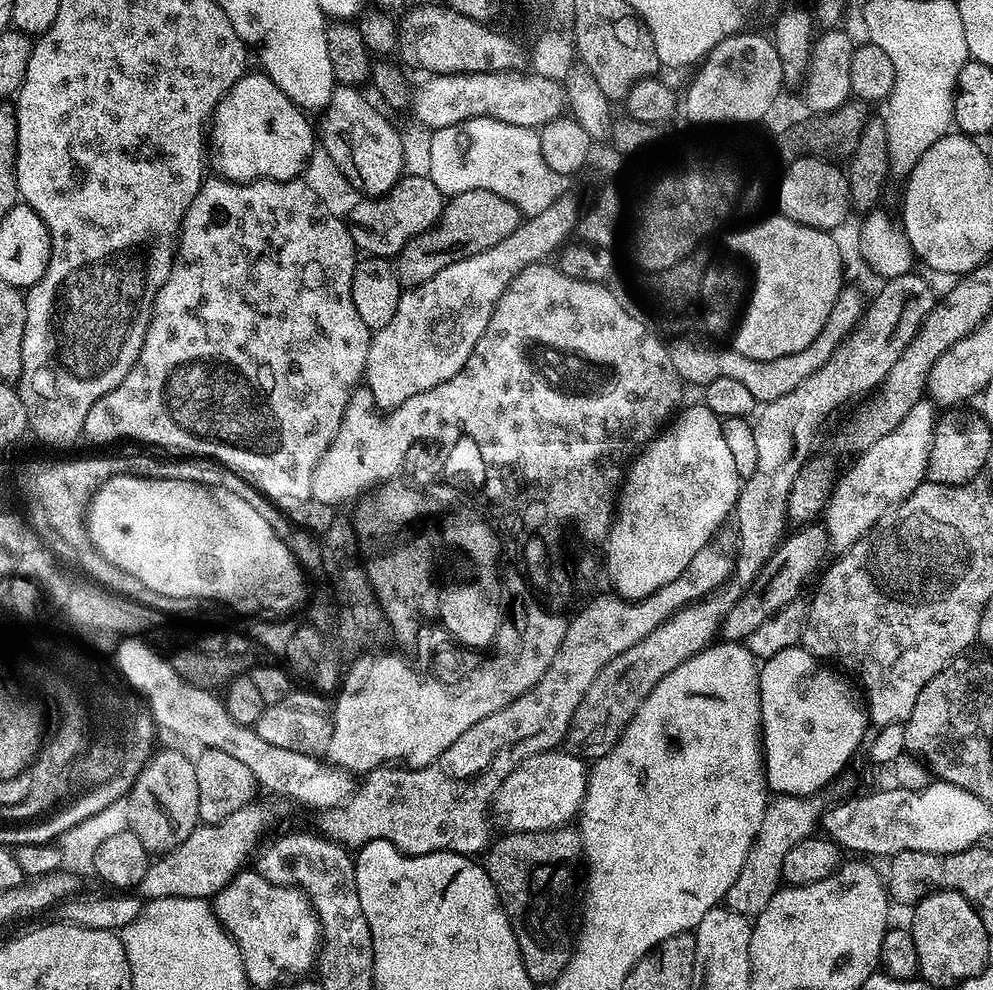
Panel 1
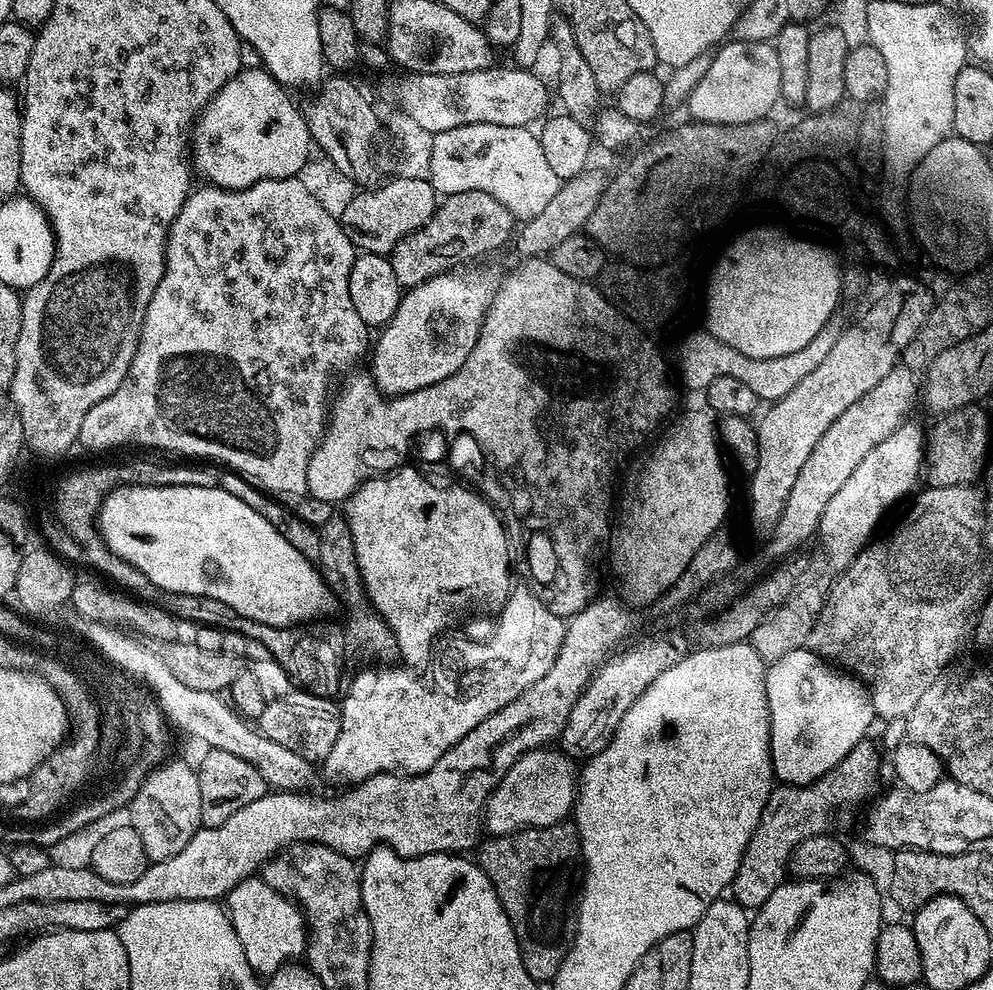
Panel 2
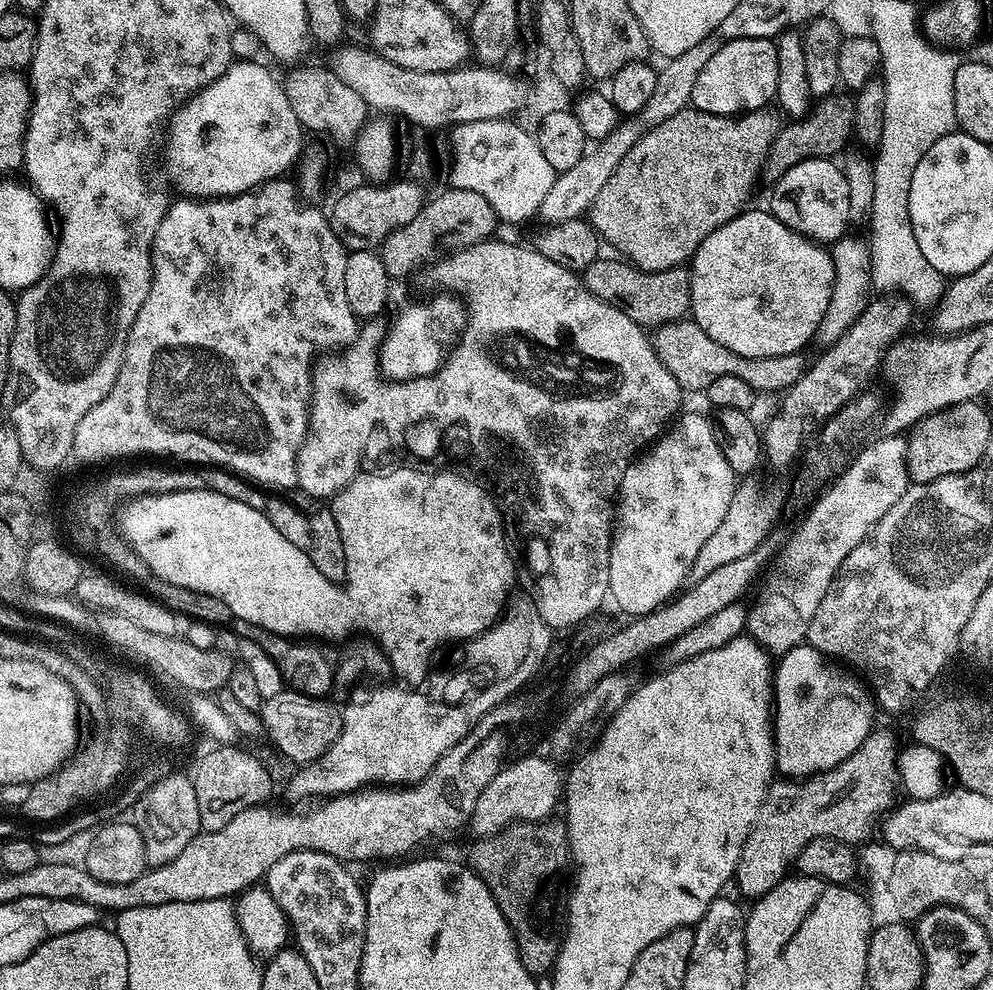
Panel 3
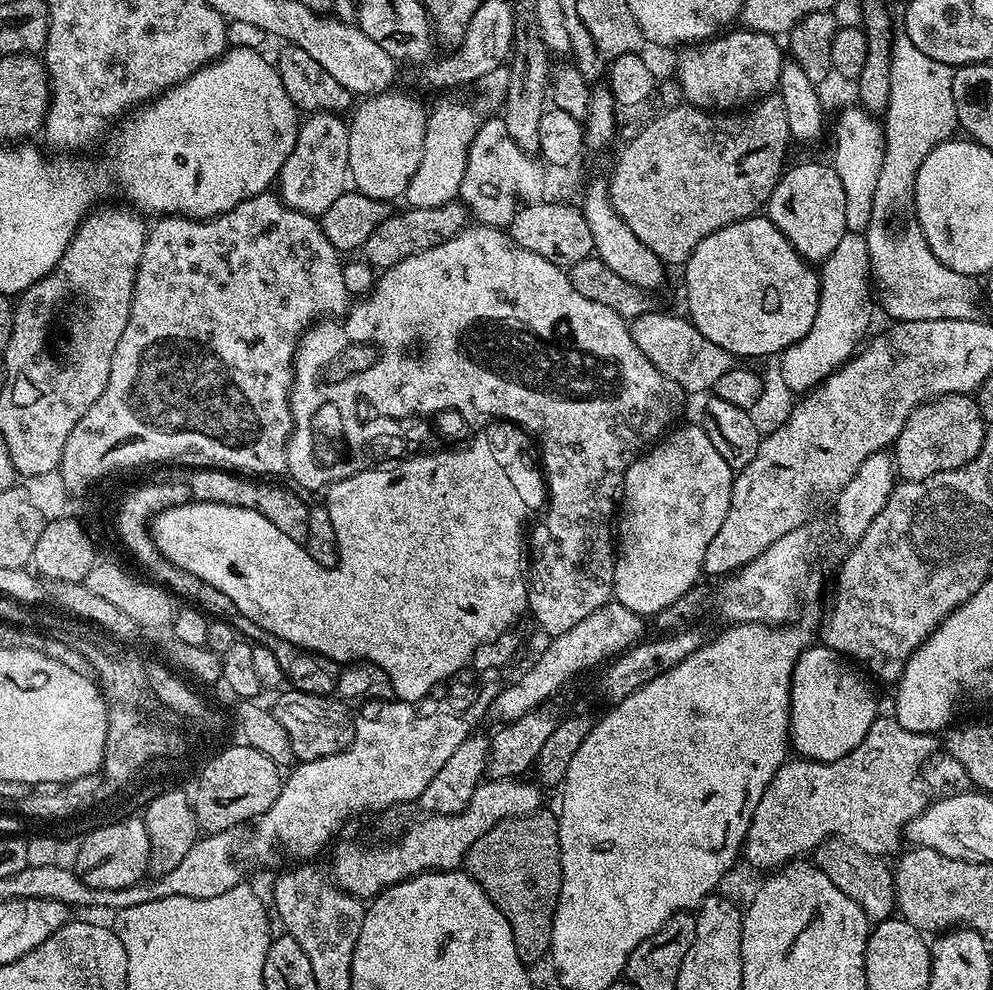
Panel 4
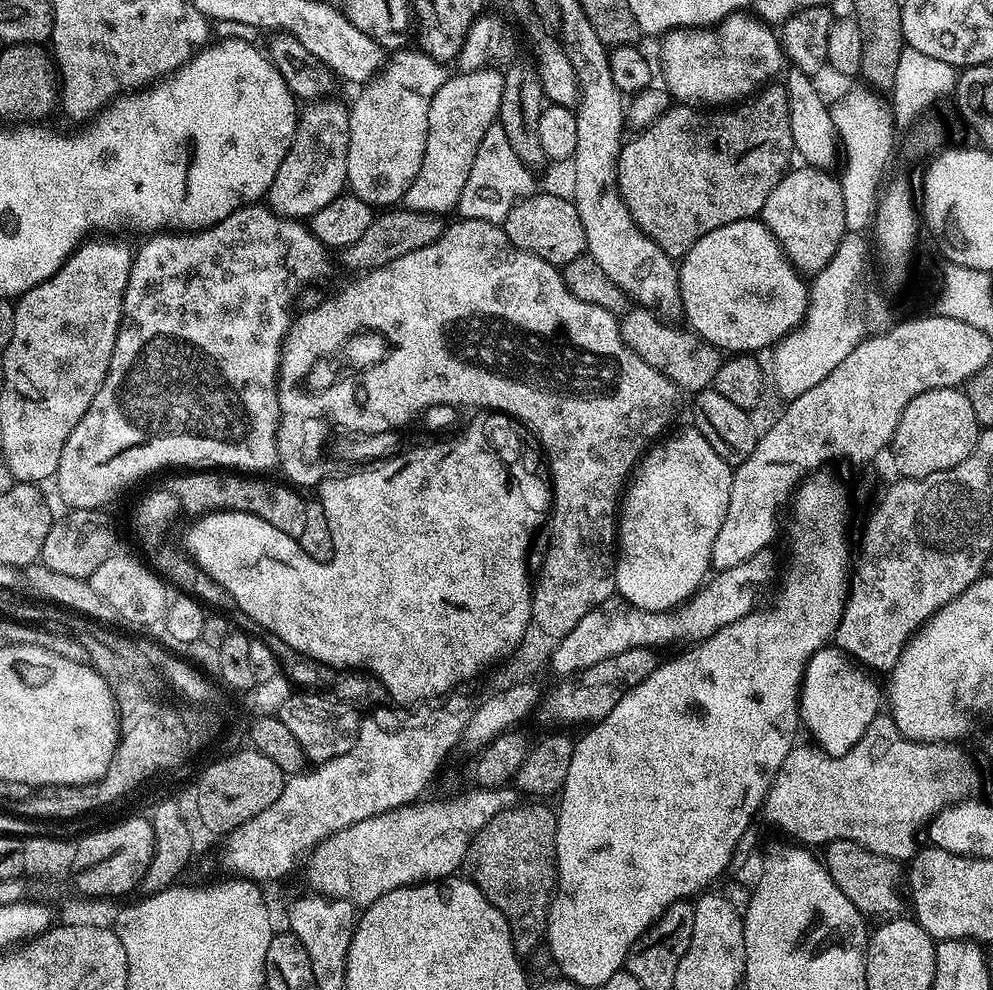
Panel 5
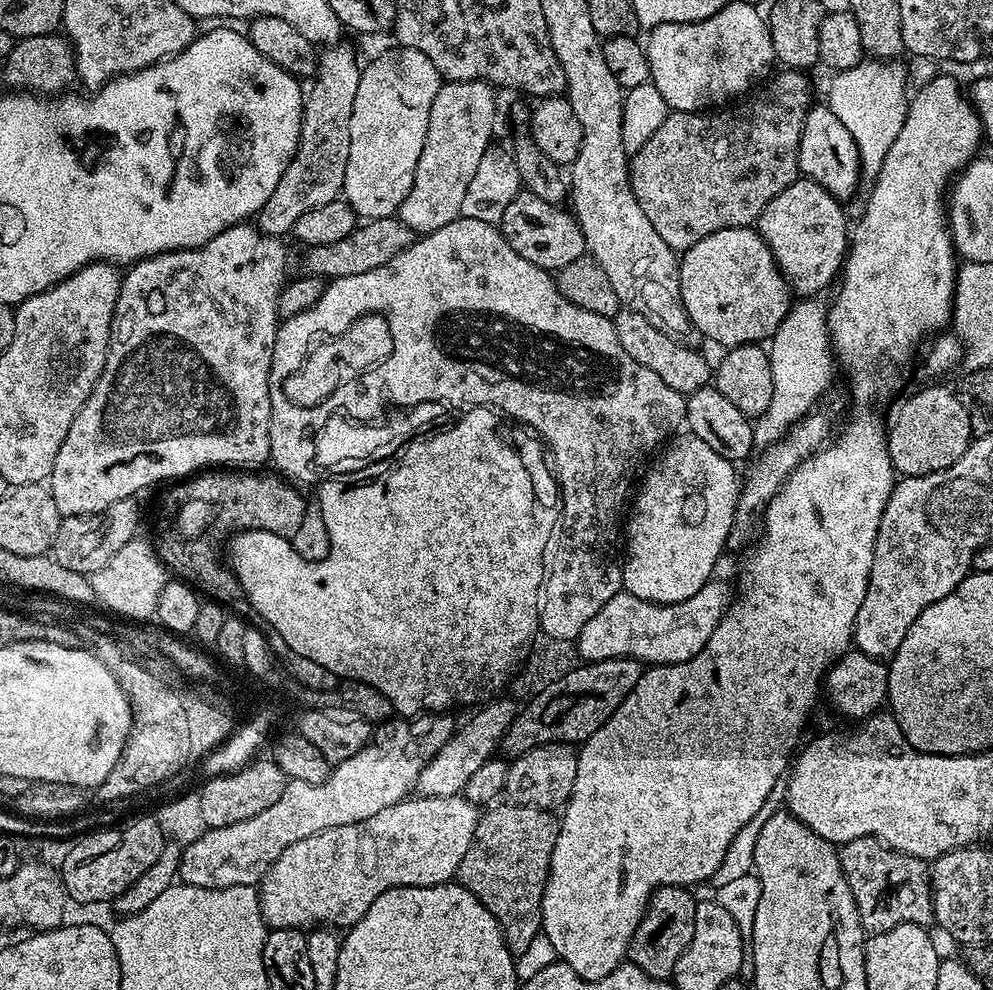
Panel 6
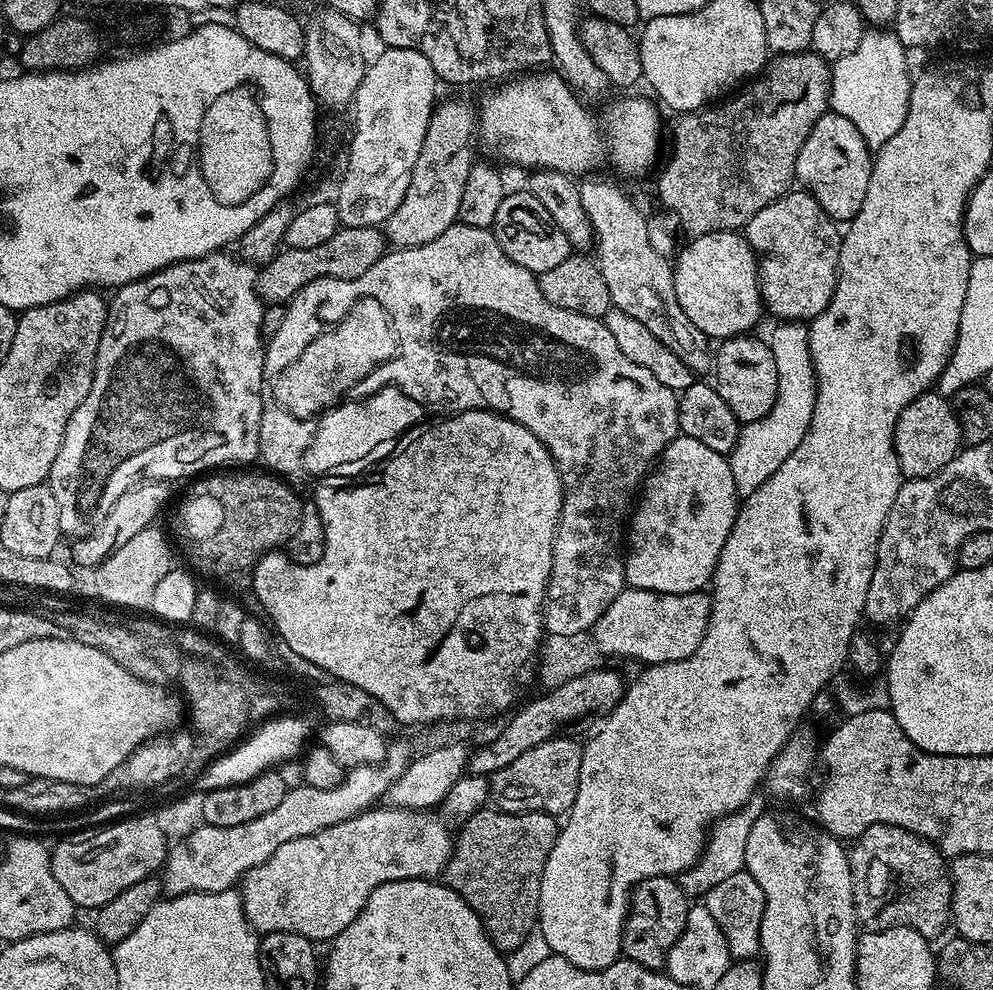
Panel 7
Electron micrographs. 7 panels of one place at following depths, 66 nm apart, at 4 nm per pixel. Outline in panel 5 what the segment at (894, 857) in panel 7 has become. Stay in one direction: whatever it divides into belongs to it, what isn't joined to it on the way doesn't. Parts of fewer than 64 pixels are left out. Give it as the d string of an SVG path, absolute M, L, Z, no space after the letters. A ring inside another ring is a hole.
M831 840L823 849L822 859L829 879L838 886L838 890L842 890L846 898L850 898L850 902L854 902L854 906L865 917L892 918L899 913L896 912L900 908L900 896L896 893L897 861L874 854L853 840Z

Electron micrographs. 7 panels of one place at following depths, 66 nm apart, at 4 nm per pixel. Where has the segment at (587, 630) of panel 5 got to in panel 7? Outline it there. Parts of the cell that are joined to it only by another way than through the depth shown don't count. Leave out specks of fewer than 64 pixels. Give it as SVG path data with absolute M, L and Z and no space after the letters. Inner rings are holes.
M625 587L606 614L598 618L590 635L601 657L629 656L632 660L641 660L644 666L664 664L664 654L670 654L670 640L682 640L682 598Z

